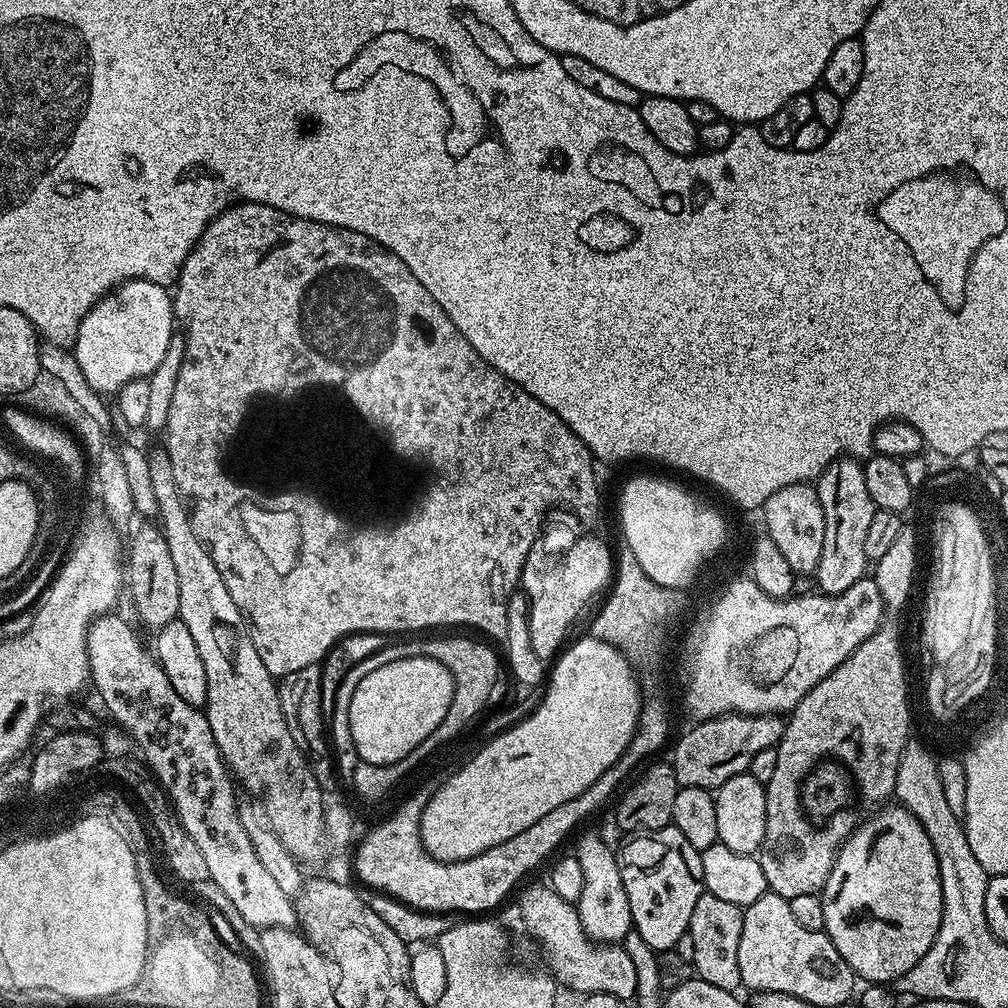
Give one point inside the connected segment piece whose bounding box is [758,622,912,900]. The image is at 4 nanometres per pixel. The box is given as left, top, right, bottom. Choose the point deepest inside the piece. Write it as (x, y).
(838, 757)

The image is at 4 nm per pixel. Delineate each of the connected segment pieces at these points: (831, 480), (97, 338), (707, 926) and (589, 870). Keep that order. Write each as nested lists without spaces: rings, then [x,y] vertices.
[[[859,459],[833,460],[814,481],[818,502],[822,502],[822,518],[826,518],[826,534],[822,534],[822,558],[814,573],[814,584],[823,595],[837,596],[842,590],[850,590],[854,582],[865,579],[870,561],[866,558],[866,534],[870,534],[870,522],[874,522],[876,503],[866,490],[864,466]]]
[[[128,280],[103,296],[82,318],[74,353],[86,382],[101,394],[115,394],[126,382],[142,380],[152,372],[174,343],[174,300],[169,289],[149,280]]]
[[[704,892],[694,905],[694,914],[690,914],[688,933],[694,941],[694,958],[691,967],[701,980],[710,982],[710,986],[718,986],[727,992],[736,992],[741,987],[738,970],[738,942],[742,939],[742,922],[744,909],[734,906],[734,902],[726,902],[722,898],[714,898],[714,894]]]
[[[588,832],[576,844],[574,855],[578,866],[582,866],[582,894],[576,899],[576,913],[582,922],[582,930],[593,942],[622,942],[628,932],[633,931],[630,902],[626,898],[626,886],[622,886],[622,874],[618,874],[616,852],[606,841]]]

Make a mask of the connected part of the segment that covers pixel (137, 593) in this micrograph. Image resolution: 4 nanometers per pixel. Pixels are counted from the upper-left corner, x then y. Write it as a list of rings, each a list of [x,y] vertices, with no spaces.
[[[152,522],[144,526],[133,534],[132,545],[126,548],[126,592],[132,595],[132,608],[137,618],[146,627],[159,630],[180,615],[178,573],[159,527]]]

